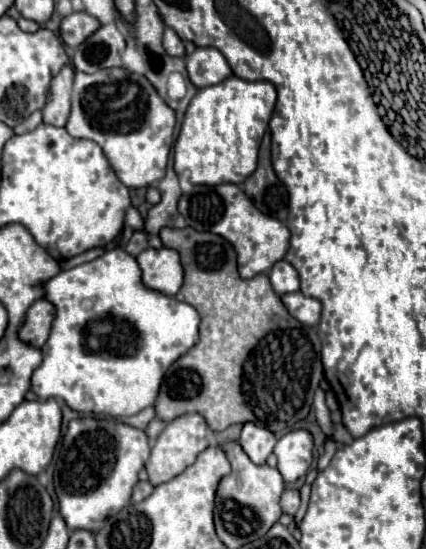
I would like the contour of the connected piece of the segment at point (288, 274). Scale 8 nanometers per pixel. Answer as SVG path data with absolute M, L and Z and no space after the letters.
M285 259L277 261L271 267L269 279L271 279L271 285L273 285L273 289L275 289L277 295L299 291L299 275L297 275L295 267L289 261L285 261Z

